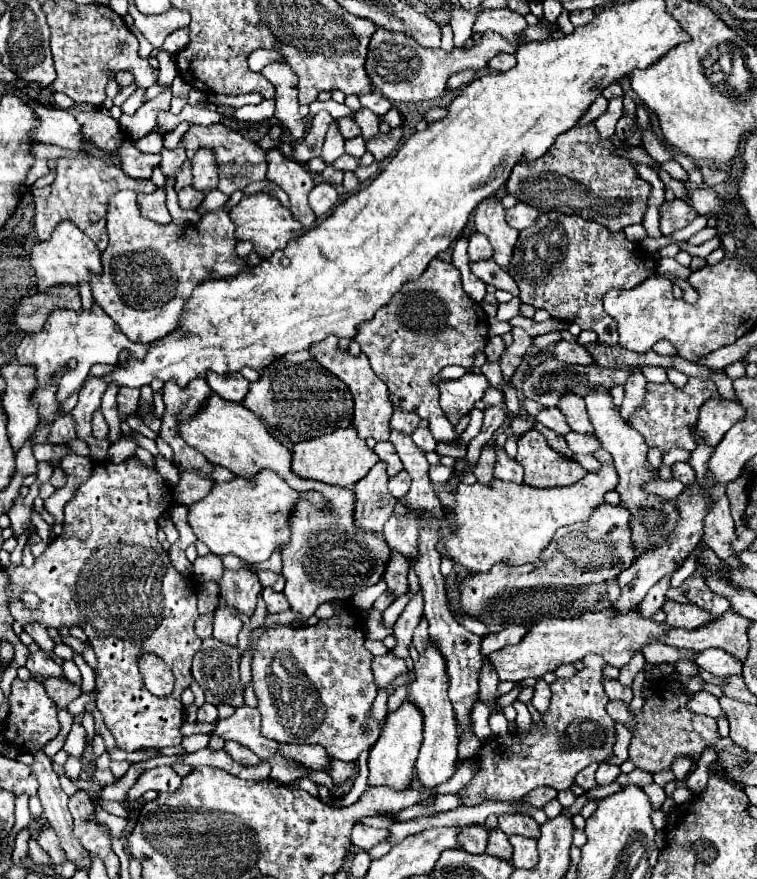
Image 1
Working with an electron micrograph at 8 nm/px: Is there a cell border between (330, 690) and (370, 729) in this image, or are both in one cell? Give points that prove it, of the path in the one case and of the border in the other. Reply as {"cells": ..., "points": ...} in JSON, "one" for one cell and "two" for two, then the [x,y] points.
{"cells":"one","points":[[353,709]]}

